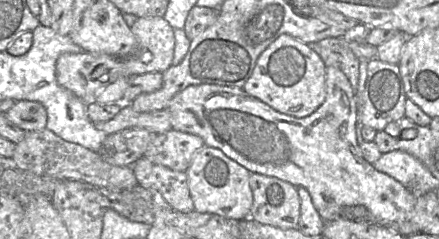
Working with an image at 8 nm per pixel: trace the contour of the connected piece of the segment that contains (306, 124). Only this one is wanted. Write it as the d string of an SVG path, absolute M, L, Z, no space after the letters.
M326 67L326 97L315 112L304 118L280 113L243 89L214 84L191 85L179 92L167 110L172 119L172 130L197 135L205 146L220 149L250 173L276 177L295 187L304 187L311 196L315 209L324 222L340 217L340 208L363 206L377 220L400 222L409 219L418 196L394 178L377 171L361 153L356 138L356 93L348 78L336 67Z

